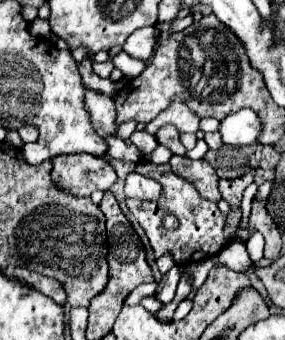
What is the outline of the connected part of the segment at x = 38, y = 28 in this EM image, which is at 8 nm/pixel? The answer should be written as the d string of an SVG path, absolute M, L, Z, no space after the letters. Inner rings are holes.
M35 18L35 20L29 24L29 32L31 32L33 36L47 36L51 30L49 30L49 24L47 24L47 20Z

